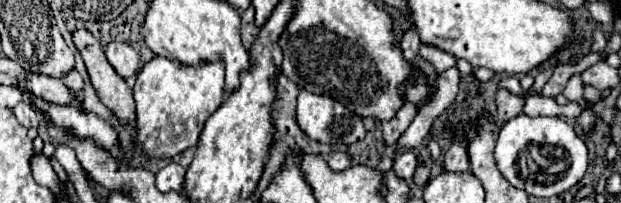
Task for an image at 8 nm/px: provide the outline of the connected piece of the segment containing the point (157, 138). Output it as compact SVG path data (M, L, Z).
M154 56L136 74L132 88L136 102L136 128L130 136L132 142L142 148L146 158L174 158L184 150L198 144L204 122L220 108L224 100L224 64L206 62L198 68L172 62L162 56Z

